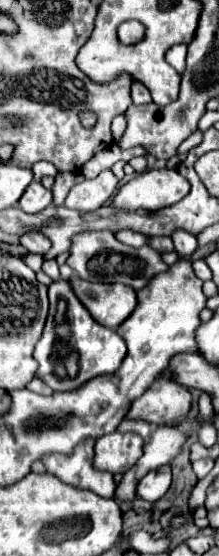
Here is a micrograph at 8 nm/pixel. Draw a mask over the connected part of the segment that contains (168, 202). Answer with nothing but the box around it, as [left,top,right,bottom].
[108,170,190,212]

